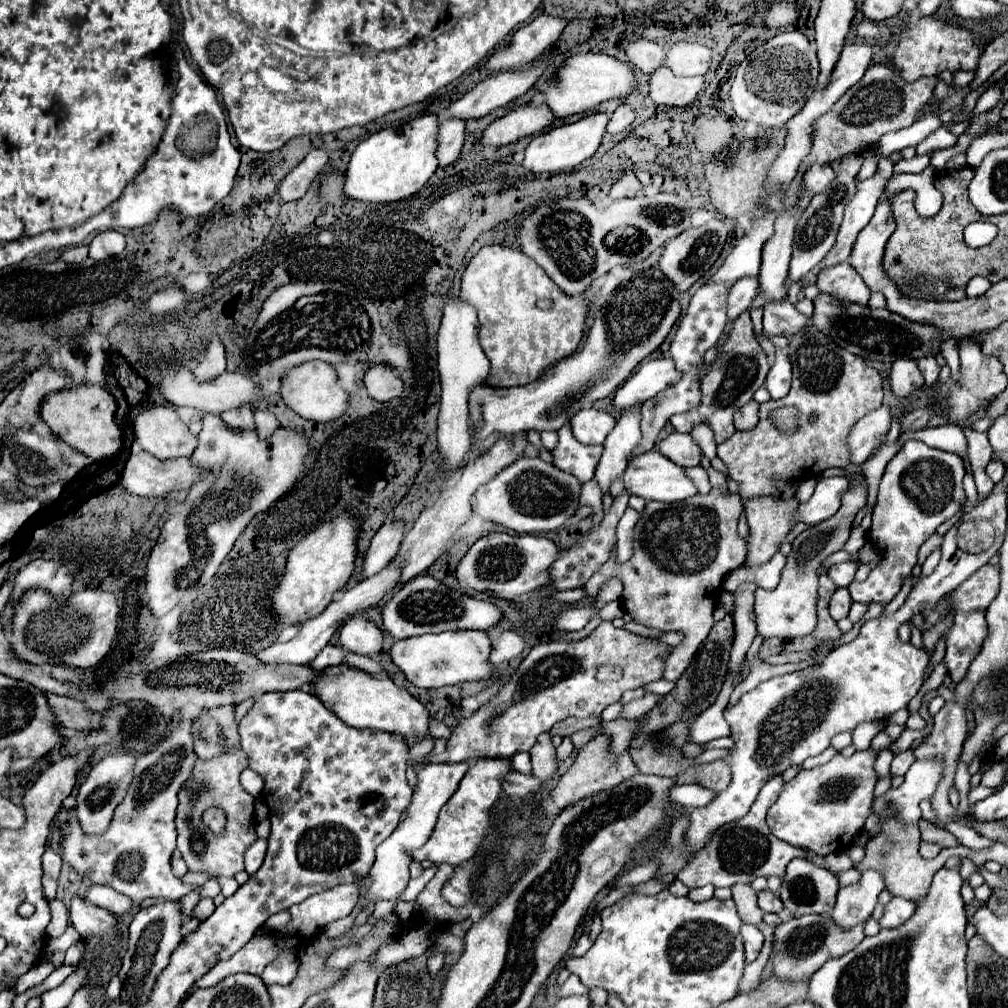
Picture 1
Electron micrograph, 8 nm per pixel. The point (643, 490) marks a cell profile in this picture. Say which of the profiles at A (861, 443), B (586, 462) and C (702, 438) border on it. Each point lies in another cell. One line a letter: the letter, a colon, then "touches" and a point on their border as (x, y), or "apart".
A: apart
B: apart
C: apart

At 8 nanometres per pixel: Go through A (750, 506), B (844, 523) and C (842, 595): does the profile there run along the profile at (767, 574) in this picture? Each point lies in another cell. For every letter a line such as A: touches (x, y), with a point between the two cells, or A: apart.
A: touches (762, 563)
B: touches (779, 578)
C: apart

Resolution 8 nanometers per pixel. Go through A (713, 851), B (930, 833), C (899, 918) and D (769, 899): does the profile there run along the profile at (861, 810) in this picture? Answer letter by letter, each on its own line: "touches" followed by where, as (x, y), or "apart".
A: touches (771, 830)
B: apart
C: apart
D: apart

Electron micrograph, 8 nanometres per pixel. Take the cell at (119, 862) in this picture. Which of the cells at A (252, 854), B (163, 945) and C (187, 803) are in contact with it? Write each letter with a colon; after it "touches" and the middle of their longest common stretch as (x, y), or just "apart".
A: apart
B: touches (170, 899)
C: touches (178, 801)

